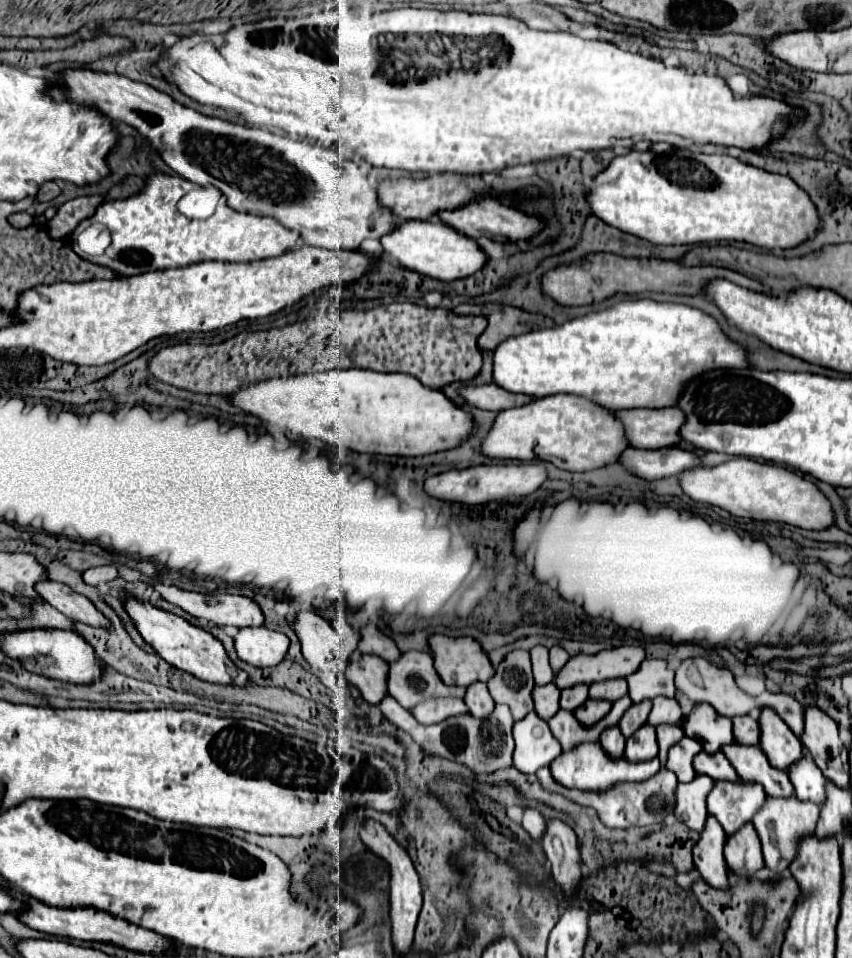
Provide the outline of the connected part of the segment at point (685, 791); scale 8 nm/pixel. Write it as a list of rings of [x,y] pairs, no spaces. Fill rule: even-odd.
[[[696,775],[694,783],[678,783],[676,789],[676,809],[674,815],[682,819],[692,831],[702,833],[702,827],[706,825],[708,811],[706,811],[706,795],[710,793],[710,787],[714,787],[714,779],[706,775]]]

